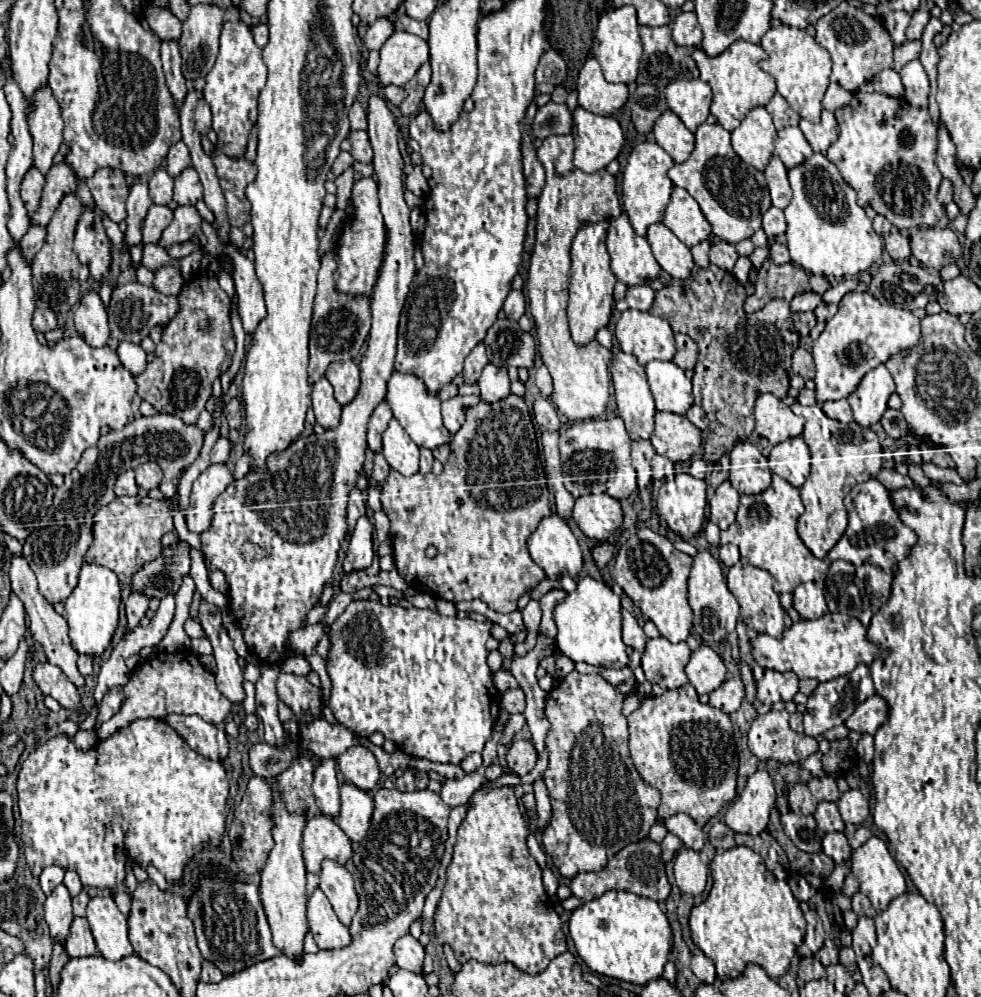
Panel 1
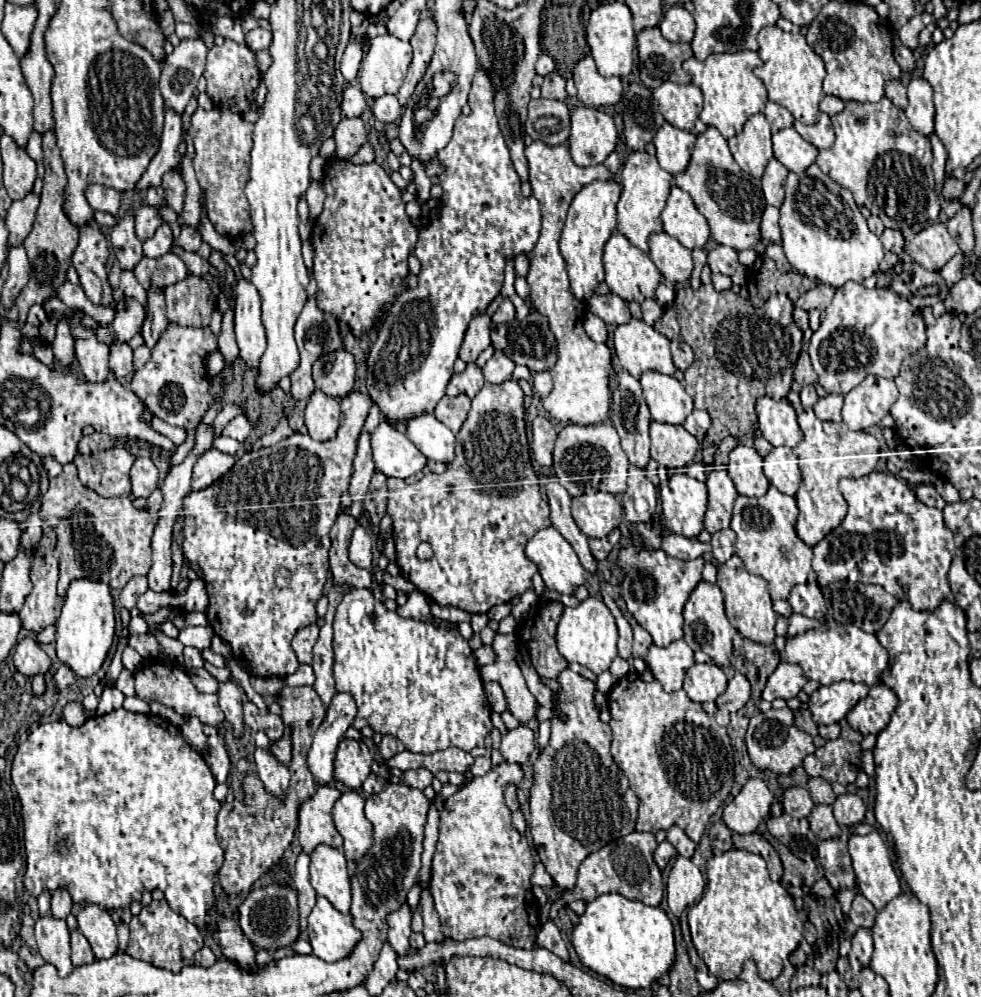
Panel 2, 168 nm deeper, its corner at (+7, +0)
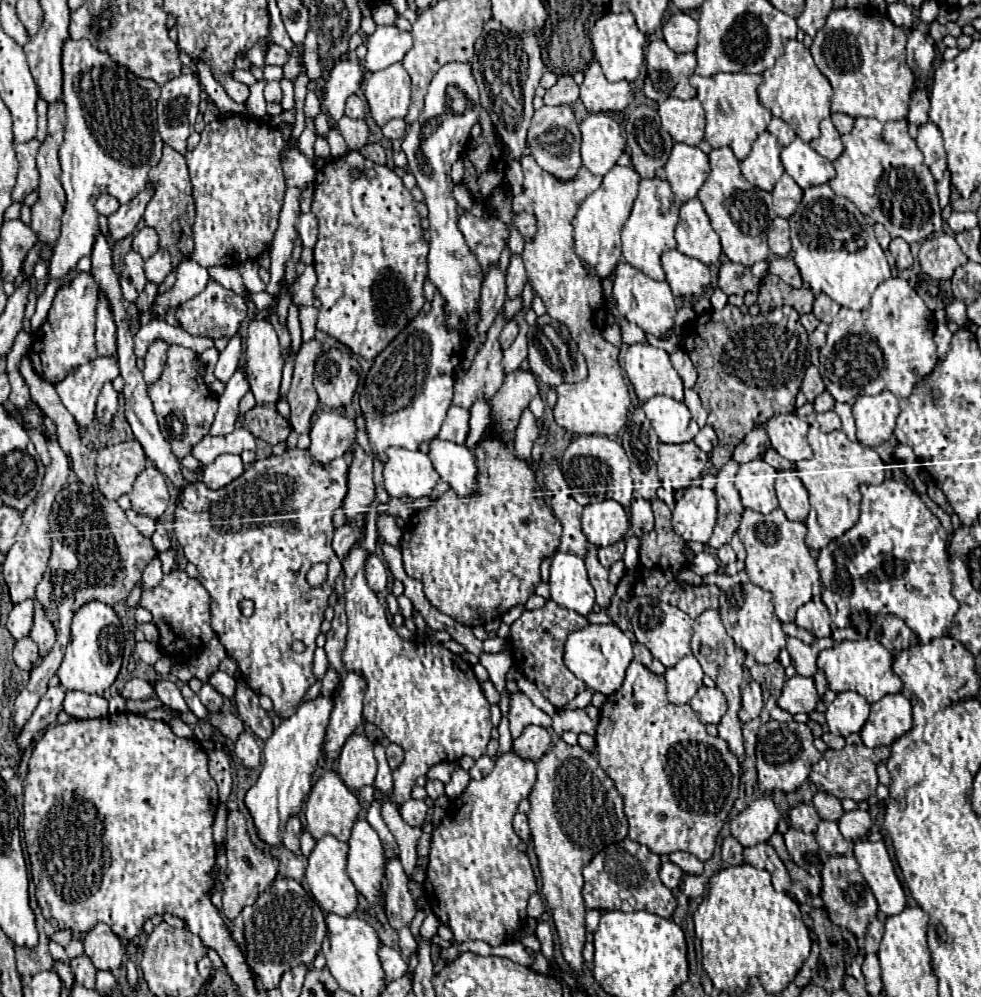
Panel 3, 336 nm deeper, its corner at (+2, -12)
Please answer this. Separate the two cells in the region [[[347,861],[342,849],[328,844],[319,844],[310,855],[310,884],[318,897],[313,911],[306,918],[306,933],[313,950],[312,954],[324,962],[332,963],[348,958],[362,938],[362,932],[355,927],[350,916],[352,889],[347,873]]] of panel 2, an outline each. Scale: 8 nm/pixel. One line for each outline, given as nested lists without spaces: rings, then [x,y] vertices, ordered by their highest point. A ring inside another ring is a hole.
[[[319,844],[310,855],[310,884],[318,897],[327,898],[338,912],[350,913],[352,889],[342,849]]]
[[[317,897],[308,920],[308,938],[312,954],[324,962],[338,962],[353,953],[362,932],[353,924],[350,913],[342,914],[327,900]]]

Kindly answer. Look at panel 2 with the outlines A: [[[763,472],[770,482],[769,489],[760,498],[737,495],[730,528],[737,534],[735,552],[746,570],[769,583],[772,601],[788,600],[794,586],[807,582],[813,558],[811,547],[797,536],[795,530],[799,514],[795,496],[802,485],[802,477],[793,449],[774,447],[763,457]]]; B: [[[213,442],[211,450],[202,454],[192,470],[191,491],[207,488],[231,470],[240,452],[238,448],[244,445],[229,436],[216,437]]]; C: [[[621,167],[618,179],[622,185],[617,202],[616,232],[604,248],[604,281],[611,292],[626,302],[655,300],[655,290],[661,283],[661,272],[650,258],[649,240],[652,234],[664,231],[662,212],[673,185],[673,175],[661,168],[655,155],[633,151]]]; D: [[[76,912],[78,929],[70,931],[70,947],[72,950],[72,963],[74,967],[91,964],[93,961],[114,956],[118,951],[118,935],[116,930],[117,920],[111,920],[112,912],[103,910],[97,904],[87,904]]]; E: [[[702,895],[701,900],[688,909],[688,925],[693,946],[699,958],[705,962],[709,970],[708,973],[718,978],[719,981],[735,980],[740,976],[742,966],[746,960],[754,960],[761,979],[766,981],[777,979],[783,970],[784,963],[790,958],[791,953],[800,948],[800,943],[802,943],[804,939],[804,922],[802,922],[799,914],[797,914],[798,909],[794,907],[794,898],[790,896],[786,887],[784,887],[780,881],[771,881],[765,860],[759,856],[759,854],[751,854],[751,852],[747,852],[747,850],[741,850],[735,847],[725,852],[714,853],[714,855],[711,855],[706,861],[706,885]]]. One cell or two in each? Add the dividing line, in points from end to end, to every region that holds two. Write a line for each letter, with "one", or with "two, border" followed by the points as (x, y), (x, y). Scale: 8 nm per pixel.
A: two, border (770, 486), (773, 485), (781, 492), (794, 497)
B: two, border (213, 447), (225, 452), (236, 456)
C: two, border (616, 231), (622, 233), (636, 247), (649, 255)
D: two, border (78, 929), (86, 939), (96, 959)
E: one

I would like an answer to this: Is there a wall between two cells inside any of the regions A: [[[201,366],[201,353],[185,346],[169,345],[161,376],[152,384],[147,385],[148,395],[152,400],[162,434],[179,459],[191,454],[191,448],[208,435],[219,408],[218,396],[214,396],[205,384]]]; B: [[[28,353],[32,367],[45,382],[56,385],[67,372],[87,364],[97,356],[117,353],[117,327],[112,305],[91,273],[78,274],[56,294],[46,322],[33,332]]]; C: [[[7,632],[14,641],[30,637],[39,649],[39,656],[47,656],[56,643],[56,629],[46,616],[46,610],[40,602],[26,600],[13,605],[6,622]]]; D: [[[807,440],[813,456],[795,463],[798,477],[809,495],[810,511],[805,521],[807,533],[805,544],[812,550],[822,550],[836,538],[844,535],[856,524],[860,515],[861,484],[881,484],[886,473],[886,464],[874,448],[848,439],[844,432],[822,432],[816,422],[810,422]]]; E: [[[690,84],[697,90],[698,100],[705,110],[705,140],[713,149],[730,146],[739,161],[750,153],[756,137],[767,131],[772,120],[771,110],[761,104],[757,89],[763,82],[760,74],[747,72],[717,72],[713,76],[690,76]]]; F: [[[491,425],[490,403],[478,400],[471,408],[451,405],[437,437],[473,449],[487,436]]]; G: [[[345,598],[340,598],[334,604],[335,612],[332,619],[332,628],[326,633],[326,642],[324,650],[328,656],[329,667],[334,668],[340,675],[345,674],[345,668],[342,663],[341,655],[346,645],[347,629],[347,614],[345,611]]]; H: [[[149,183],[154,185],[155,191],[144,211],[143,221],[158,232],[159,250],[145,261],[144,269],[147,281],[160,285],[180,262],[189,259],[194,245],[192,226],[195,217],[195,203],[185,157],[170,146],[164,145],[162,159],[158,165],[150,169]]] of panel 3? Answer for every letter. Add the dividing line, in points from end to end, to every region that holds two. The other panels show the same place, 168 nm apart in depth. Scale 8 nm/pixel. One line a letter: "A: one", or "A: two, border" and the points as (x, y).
A: one
B: two, border (100, 290), (94, 305), (94, 344), (99, 354)
C: two, border (35, 601), (33, 604), (32, 624), (28, 632), (29, 636)
D: one
E: one
F: two, border (469, 409), (469, 431), (464, 442), (465, 444)
G: one
H: two, border (159, 248), (163, 247), (167, 251), (173, 269)

